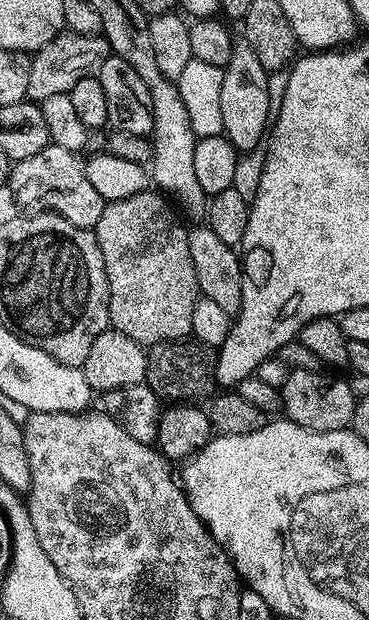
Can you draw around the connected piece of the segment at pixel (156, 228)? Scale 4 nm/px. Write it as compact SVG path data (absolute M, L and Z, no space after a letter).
M147 190L140 194L132 194L132 198L120 198L106 203L104 214L100 214L100 222L96 222L96 226L92 229L100 246L100 258L104 258L104 274L108 278L110 287L110 328L120 334L128 334L128 338L143 346L185 341L192 333L192 310L196 310L196 302L200 299L196 282L196 266L192 266L192 250L188 250L188 228L180 216L178 221L177 214L170 207L172 207L171 201L161 191Z

